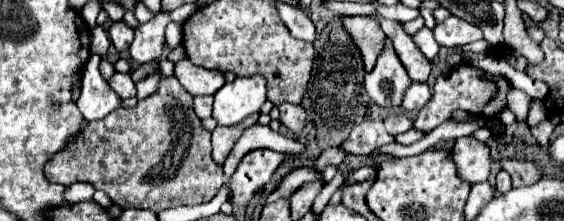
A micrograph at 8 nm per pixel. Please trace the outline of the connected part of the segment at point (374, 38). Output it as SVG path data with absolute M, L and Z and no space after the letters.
M344 16L342 26L354 40L356 48L360 50L364 70L372 72L380 52L384 52L386 40L388 40L380 28L378 18L376 16Z

